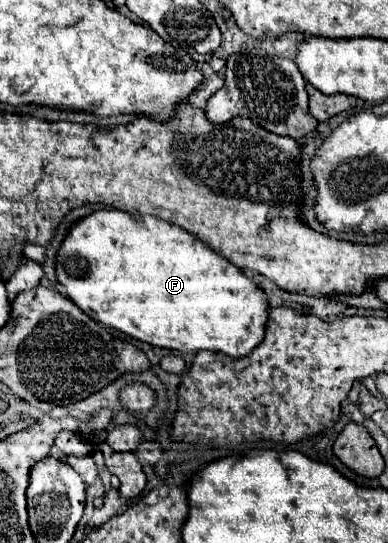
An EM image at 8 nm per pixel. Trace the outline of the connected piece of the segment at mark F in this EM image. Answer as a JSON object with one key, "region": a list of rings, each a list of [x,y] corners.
{"region":[[[121,210],[91,212],[67,230],[55,256],[55,272],[57,282],[67,290],[67,298],[89,318],[151,346],[179,352],[217,350],[243,356],[261,342],[265,330],[269,306],[257,282],[249,280],[201,240],[189,236],[189,232],[155,216],[145,216],[143,220]]]}

